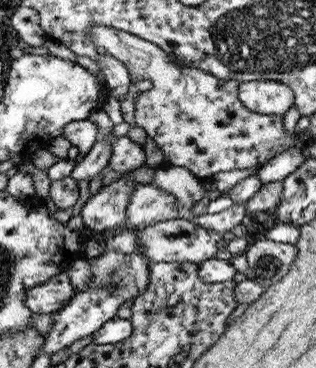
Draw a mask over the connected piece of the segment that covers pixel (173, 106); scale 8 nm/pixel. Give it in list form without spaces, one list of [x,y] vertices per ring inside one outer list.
[[[95,24],[92,29],[92,40],[96,46],[106,48],[109,54],[124,63],[131,82],[146,80],[152,83],[150,90],[137,92],[135,121],[160,148],[166,165],[183,166],[197,176],[198,180],[202,180],[211,178],[219,172],[263,165],[277,154],[296,146],[296,136],[291,135],[285,127],[283,115],[254,112],[245,107],[240,99],[239,80],[224,80],[214,76],[213,73],[194,68],[193,65],[182,64],[181,60],[179,63],[176,56],[170,56],[157,44],[110,26]]]

